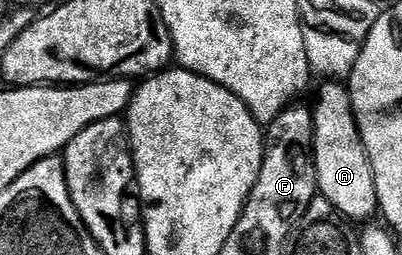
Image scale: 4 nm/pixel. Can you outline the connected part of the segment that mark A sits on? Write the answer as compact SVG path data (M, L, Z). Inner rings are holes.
M328 82L316 94L316 107L310 110L310 161L319 193L322 198L324 194L325 200L334 209L341 210L348 218L368 218L372 213L377 213L376 185L368 164L368 153L364 150L364 141L360 139L360 129L356 127L356 117L352 114L352 98L347 85Z

